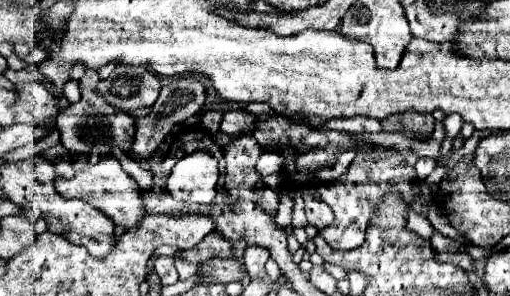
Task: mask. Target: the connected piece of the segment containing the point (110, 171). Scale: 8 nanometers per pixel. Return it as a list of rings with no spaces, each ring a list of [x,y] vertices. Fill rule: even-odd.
[[[106,156],[97,162],[90,162],[89,170],[80,170],[75,173],[74,179],[56,179],[56,189],[66,199],[82,199],[90,203],[94,209],[102,211],[106,217],[112,219],[116,227],[124,227],[124,231],[136,229],[144,215],[144,203],[142,203],[142,189],[121,167],[118,160],[113,156]]]

